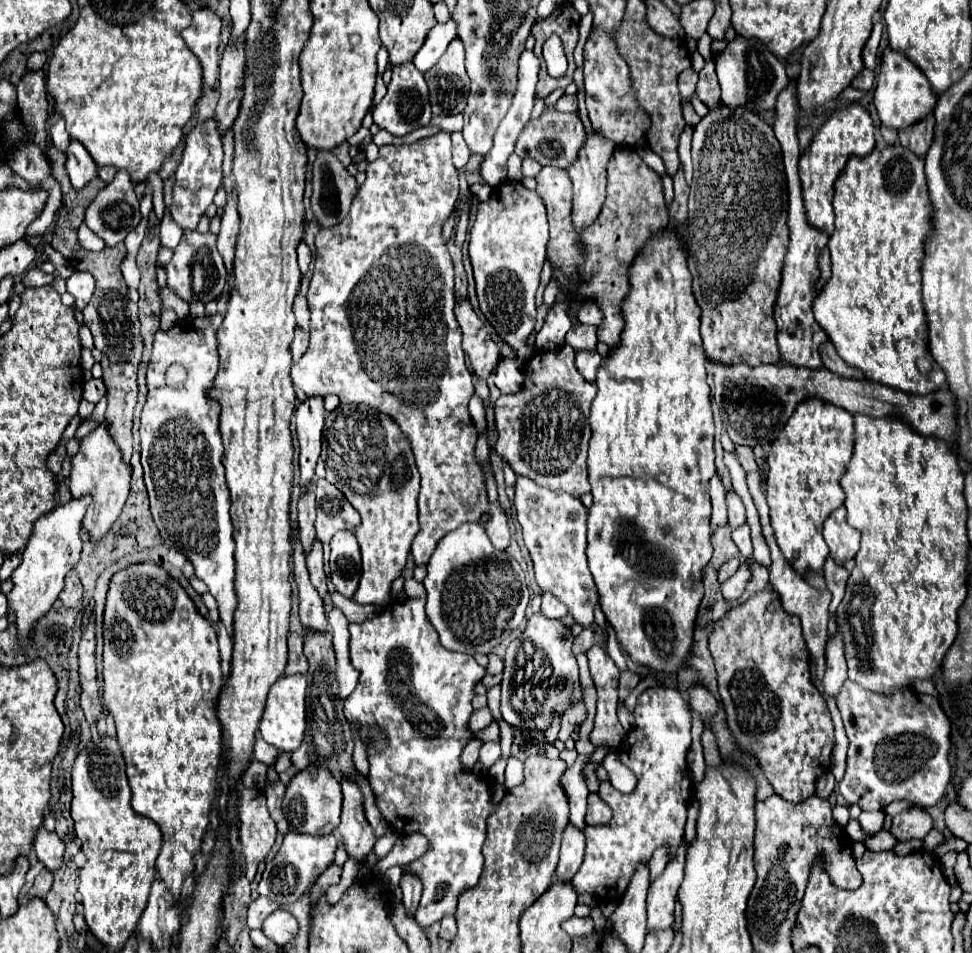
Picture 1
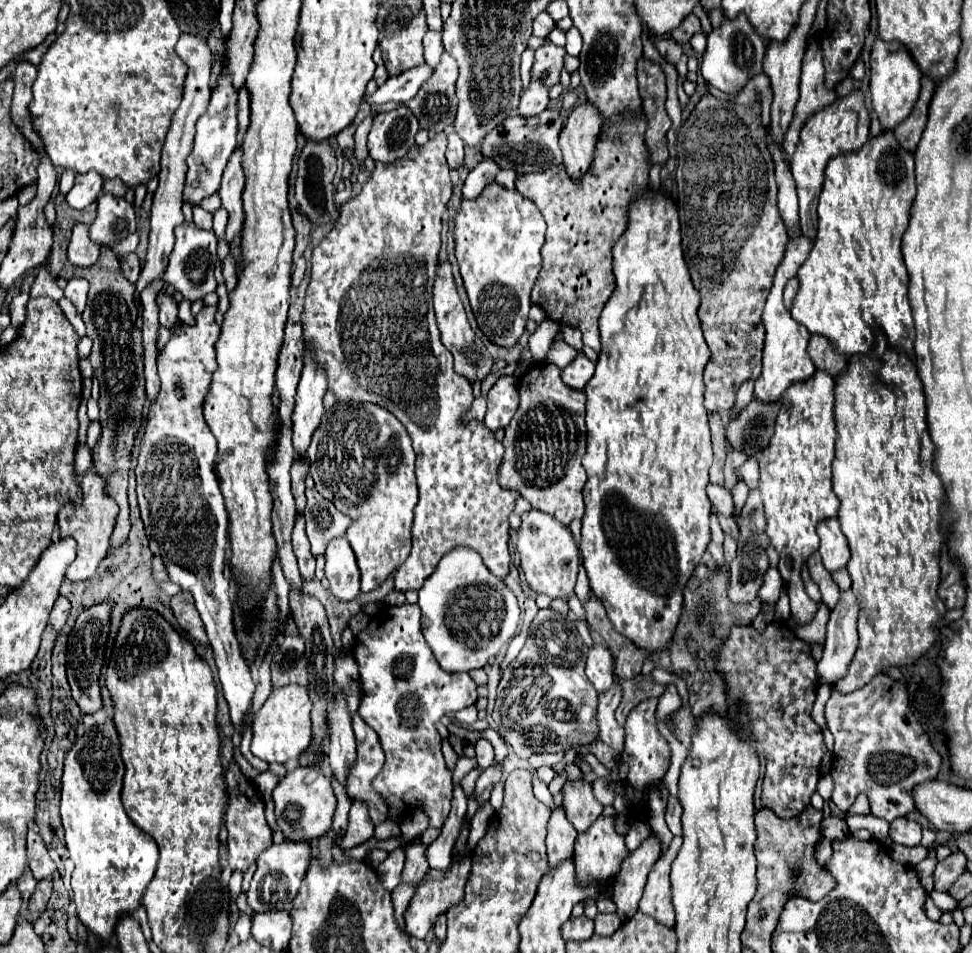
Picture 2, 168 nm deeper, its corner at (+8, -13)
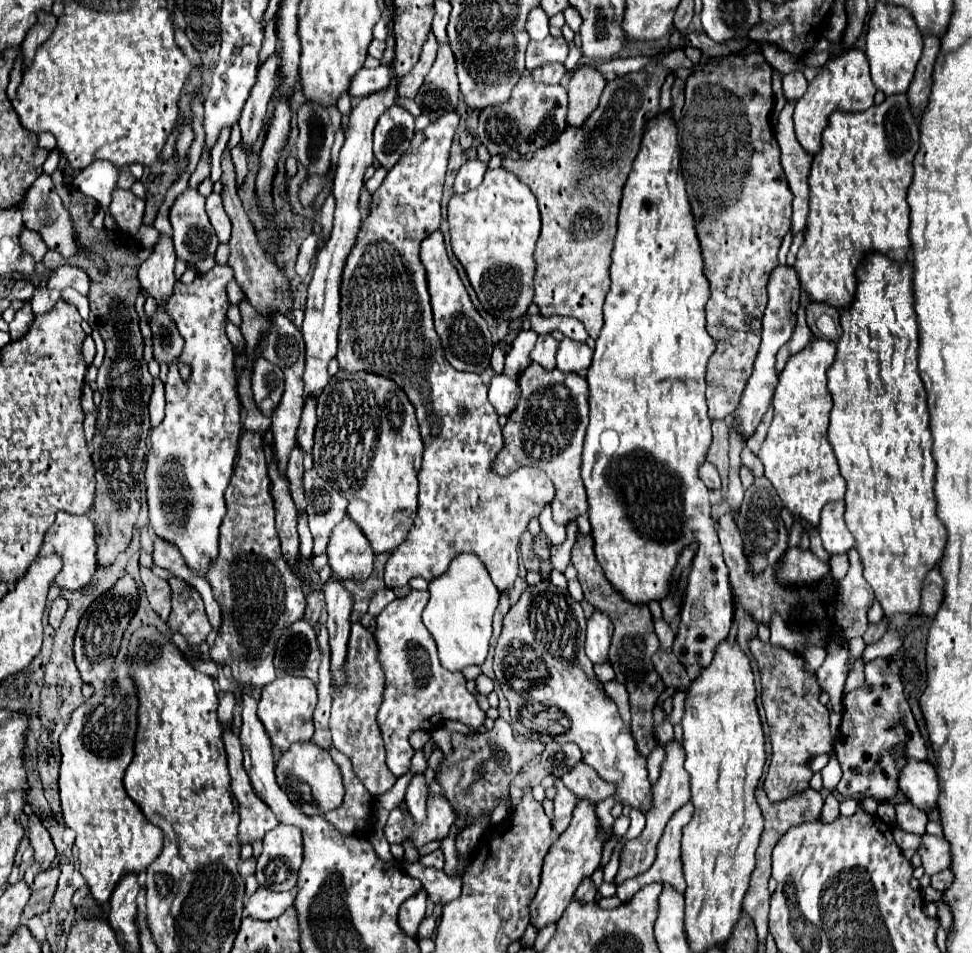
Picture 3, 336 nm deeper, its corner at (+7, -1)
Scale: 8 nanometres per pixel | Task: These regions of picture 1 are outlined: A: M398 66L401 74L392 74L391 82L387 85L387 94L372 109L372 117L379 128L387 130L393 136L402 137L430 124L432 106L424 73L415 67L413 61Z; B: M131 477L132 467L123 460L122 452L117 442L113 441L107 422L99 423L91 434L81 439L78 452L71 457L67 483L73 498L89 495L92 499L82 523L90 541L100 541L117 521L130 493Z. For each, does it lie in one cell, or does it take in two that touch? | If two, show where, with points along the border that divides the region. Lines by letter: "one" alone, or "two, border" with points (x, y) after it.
A: one
B: one

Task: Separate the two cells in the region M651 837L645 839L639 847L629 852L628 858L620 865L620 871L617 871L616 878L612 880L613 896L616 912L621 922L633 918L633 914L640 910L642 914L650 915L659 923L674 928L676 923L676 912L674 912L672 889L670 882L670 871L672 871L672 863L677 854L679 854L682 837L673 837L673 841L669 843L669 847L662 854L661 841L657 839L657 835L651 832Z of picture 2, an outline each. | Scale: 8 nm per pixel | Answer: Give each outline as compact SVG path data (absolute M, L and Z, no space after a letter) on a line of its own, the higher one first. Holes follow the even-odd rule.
M651 832L639 847L629 852L628 858L620 865L616 878L612 880L616 912L621 922L633 918L638 911L639 900L648 881L648 875L659 856L662 854L661 841Z
M675 836L672 840L649 872L638 910L642 914L650 915L650 918L654 918L659 923L674 928L676 912L674 912L672 900L670 871L672 871L674 859L679 854L683 839L681 836Z

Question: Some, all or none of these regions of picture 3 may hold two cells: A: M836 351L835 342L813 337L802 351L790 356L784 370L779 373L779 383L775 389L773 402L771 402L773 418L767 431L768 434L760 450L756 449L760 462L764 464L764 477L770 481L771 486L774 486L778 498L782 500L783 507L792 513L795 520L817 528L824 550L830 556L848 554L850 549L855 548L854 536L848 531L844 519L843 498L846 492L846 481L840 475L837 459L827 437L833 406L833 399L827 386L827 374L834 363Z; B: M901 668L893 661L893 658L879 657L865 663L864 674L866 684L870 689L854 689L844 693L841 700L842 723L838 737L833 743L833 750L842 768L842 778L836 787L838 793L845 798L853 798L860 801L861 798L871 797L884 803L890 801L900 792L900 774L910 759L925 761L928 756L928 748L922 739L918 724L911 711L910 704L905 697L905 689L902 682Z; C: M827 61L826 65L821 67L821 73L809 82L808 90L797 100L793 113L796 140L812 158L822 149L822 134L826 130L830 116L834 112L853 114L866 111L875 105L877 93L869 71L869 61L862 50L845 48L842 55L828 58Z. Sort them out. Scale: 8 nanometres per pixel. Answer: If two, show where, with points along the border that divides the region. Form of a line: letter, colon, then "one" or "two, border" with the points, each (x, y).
A: two, border (842, 500), (830, 501), (821, 509), (819, 525), (816, 527)
B: one
C: one

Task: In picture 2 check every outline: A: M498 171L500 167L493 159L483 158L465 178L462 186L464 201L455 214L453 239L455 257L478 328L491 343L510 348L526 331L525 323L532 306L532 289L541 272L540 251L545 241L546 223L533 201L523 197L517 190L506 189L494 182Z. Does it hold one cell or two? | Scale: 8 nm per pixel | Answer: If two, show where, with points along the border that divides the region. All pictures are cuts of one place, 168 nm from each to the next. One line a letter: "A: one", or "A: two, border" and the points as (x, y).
A: two, border (493, 182), (491, 181), (475, 198), (464, 200)

